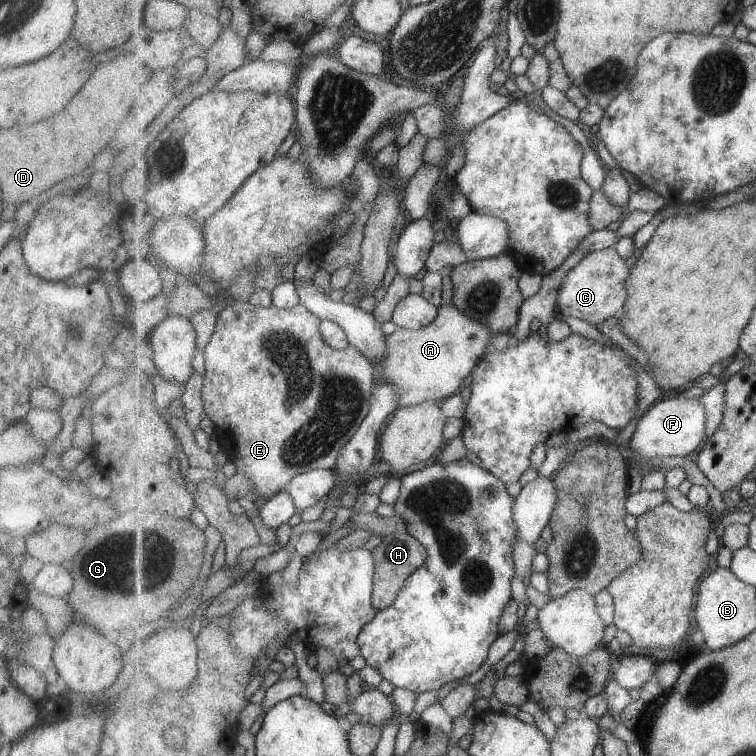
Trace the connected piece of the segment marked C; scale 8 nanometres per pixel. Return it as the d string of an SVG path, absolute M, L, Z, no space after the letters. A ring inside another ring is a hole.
M615 247L591 251L568 271L562 280L556 298L556 311L565 318L573 316L595 327L601 326L607 318L621 313L627 304L629 300L627 281L631 272L631 266L619 256Z

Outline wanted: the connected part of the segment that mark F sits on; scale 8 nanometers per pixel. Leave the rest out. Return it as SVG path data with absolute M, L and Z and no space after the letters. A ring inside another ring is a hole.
M668 395L655 403L638 420L633 435L625 448L628 455L634 458L657 458L682 456L687 458L688 454L695 452L699 446L703 446L707 438L706 423L709 411L705 404L698 398L675 398Z

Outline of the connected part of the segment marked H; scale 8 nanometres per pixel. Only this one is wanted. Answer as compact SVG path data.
M407 531L395 532L383 536L379 545L373 550L373 558L377 561L377 572L374 578L373 606L378 611L389 608L401 592L401 588L409 576L419 570L428 561L427 548Z

